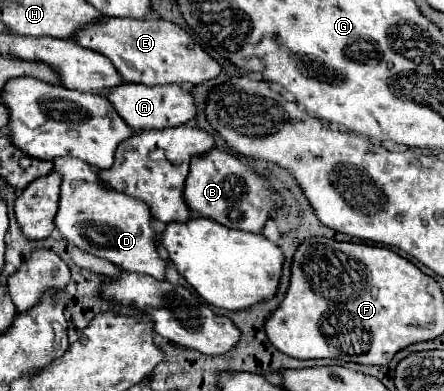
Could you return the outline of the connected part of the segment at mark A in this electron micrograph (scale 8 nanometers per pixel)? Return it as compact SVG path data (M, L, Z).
M121 83L109 91L105 97L113 105L113 109L121 115L121 119L131 129L163 129L163 127L177 127L185 121L195 117L195 105L189 91L183 91L179 85L137 85L137 83Z

